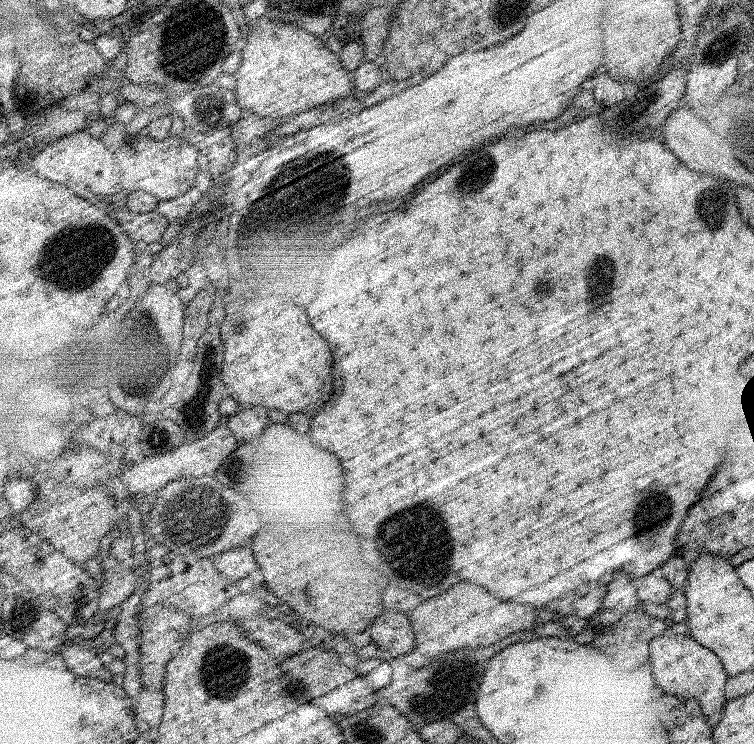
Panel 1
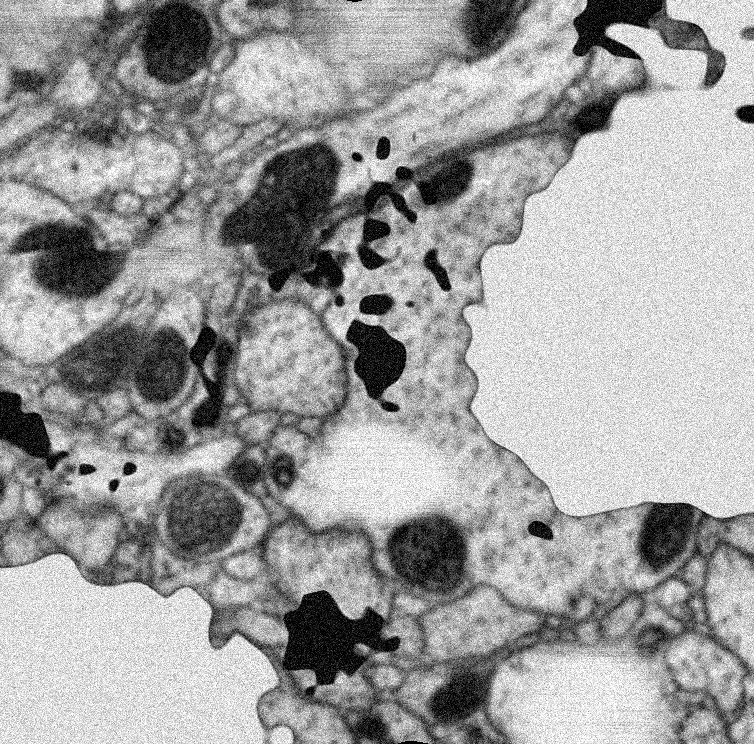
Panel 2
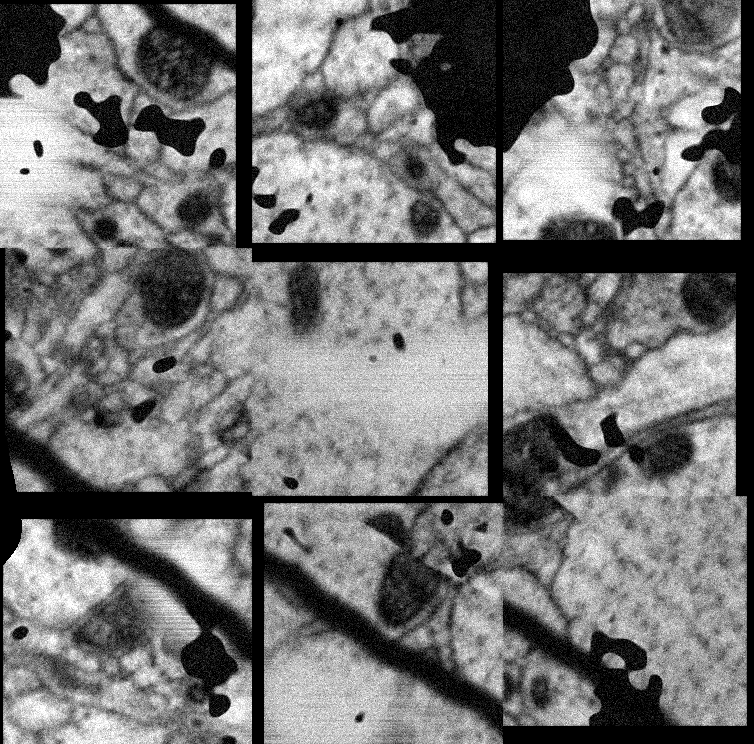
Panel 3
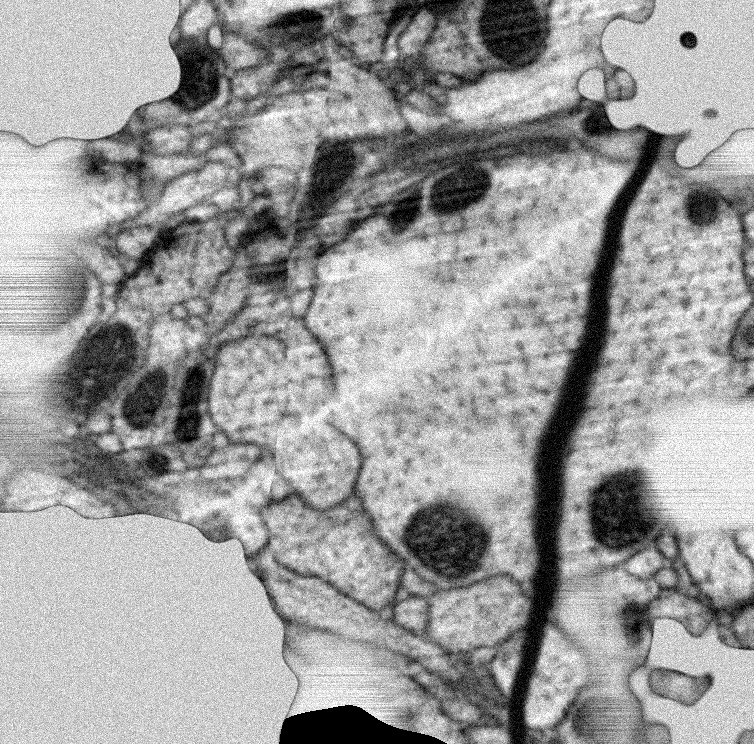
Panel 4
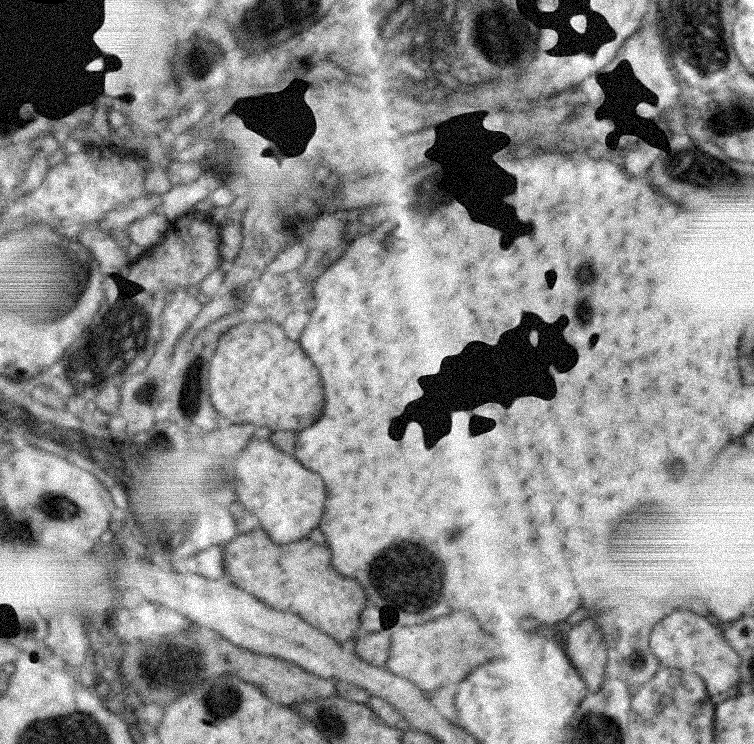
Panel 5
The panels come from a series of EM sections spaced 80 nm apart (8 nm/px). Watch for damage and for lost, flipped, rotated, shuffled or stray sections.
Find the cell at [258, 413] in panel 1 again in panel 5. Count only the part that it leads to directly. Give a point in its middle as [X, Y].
[228, 443]

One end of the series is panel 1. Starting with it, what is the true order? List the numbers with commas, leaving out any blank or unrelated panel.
1, 2, 3, 4, 5

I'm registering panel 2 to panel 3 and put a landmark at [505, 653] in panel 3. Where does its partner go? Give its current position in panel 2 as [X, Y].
[241, 437]

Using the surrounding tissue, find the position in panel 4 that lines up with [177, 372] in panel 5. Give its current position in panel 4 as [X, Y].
[171, 390]

